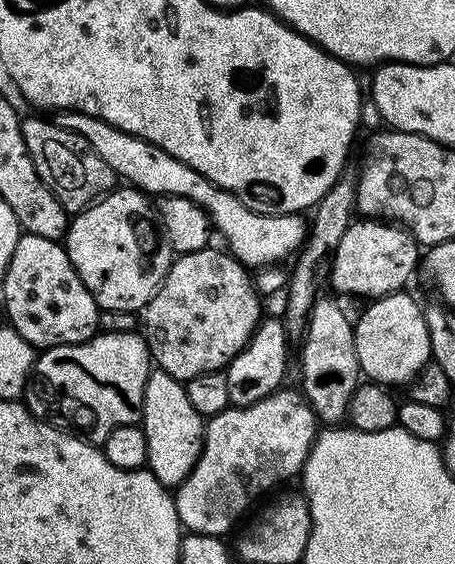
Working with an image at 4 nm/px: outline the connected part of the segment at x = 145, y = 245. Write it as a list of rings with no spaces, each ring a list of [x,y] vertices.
[[[128,185],[118,186],[90,203],[85,210],[76,212],[69,220],[69,232],[65,235],[63,246],[75,273],[79,273],[79,281],[87,285],[91,297],[101,311],[144,312],[151,297],[155,297],[161,287],[161,282],[165,280],[165,274],[175,258],[175,252],[165,242],[159,230],[150,196]]]

